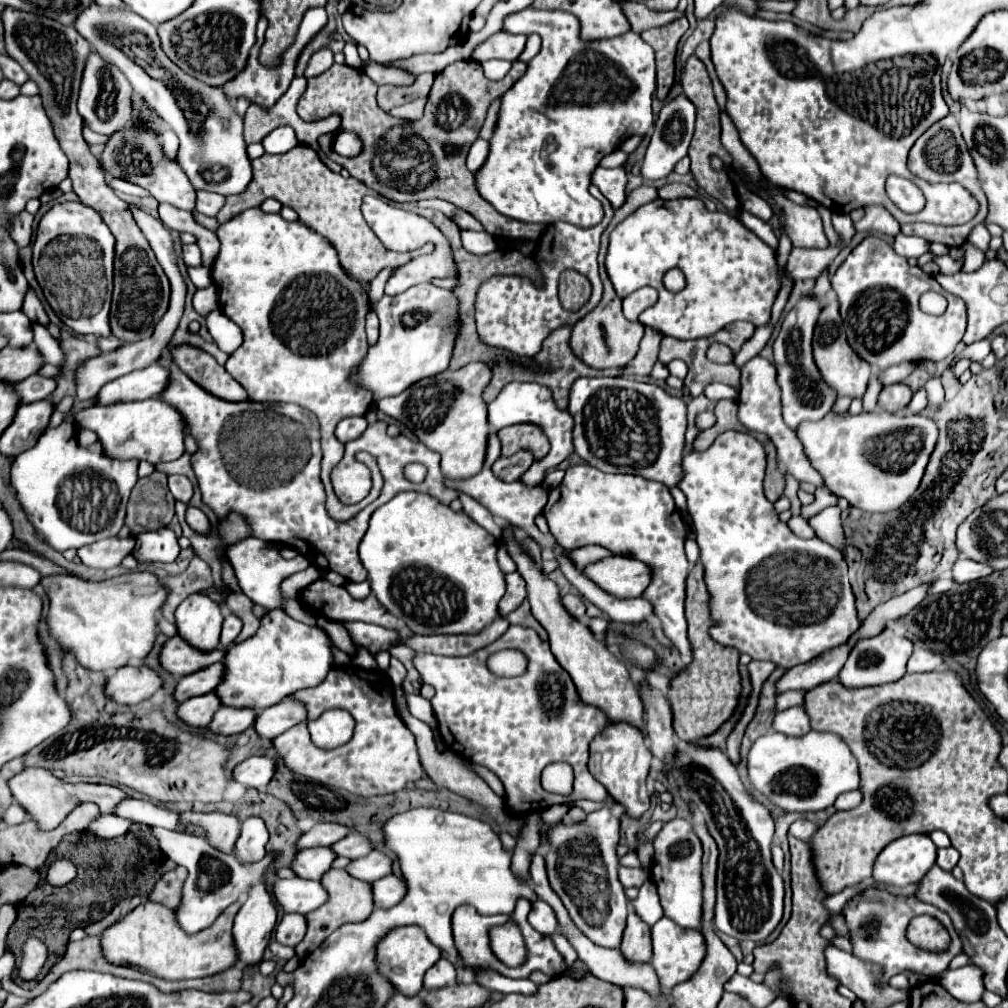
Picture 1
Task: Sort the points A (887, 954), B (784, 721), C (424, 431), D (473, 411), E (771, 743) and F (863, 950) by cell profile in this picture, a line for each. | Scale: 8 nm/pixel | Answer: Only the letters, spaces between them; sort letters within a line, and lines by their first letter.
A F
B
C D
E

